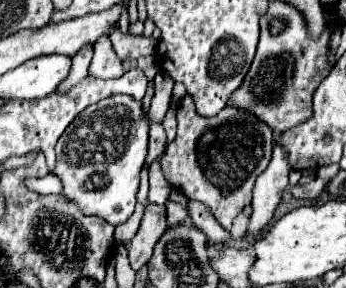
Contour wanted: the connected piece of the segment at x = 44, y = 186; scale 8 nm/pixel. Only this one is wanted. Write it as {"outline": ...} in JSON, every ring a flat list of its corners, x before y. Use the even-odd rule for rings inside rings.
{"outline":[[46,175,46,177,42,177,42,179,30,179,30,185,26,185,28,189,32,189,32,191,36,191,36,193,48,193,48,195,52,195,52,193,60,193,62,191,62,185,58,183,60,179,58,177,54,177,54,175]]}

